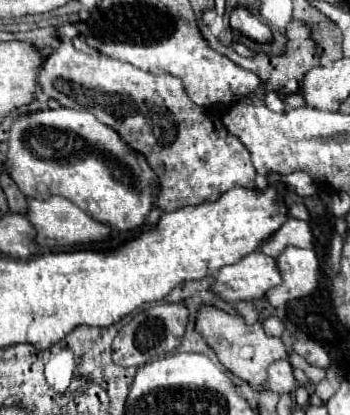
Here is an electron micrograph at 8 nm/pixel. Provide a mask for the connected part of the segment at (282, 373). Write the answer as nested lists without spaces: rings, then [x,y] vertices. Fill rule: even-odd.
[[[280,359],[274,365],[270,365],[266,387],[278,395],[290,393],[296,387],[296,379],[292,375],[292,365],[288,359]]]

